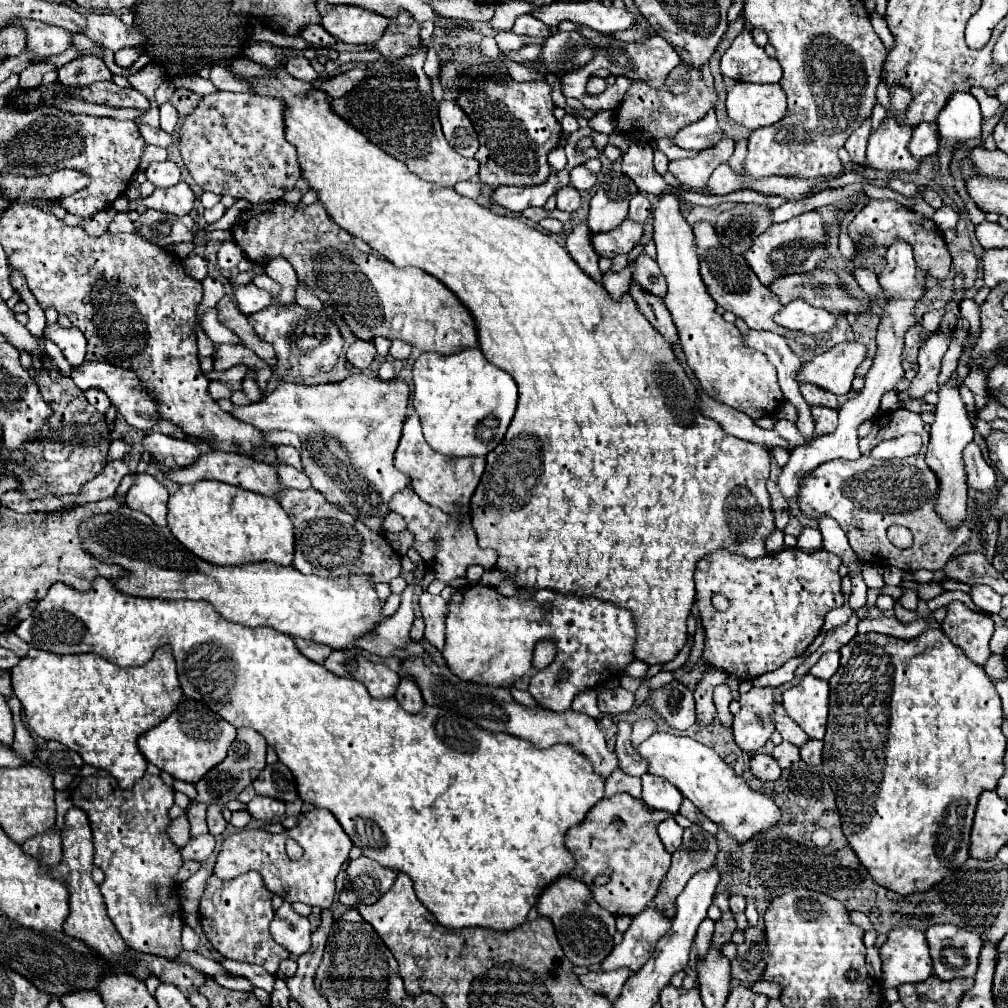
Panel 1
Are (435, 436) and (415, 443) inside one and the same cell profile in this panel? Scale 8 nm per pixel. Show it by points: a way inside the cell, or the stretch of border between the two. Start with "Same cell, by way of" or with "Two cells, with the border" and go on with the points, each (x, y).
Two cells, with the border (411, 409), (418, 412), (426, 443), (434, 451), (448, 457), (457, 458), (485, 456)

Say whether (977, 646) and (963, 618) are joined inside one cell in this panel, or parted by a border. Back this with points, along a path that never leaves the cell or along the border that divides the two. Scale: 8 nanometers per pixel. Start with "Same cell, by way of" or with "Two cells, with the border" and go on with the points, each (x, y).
Same cell, by way of (981, 641), (973, 619)

